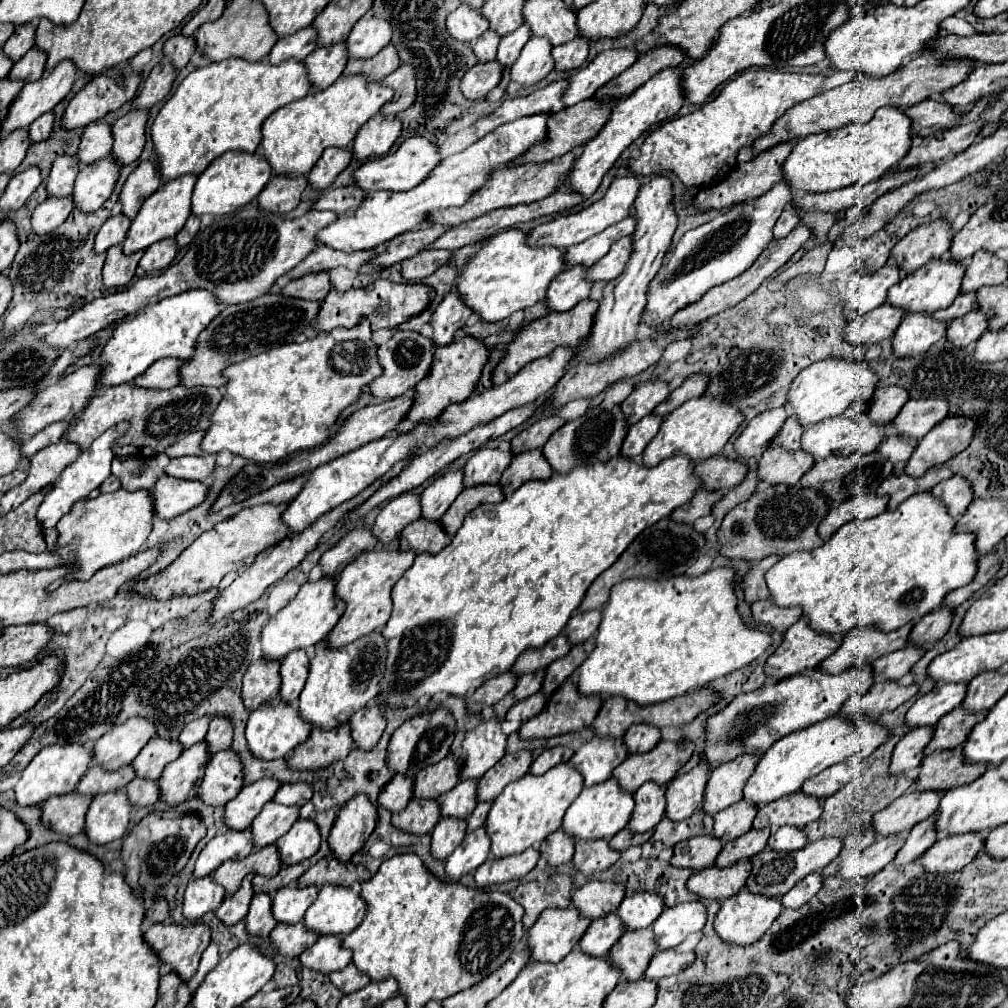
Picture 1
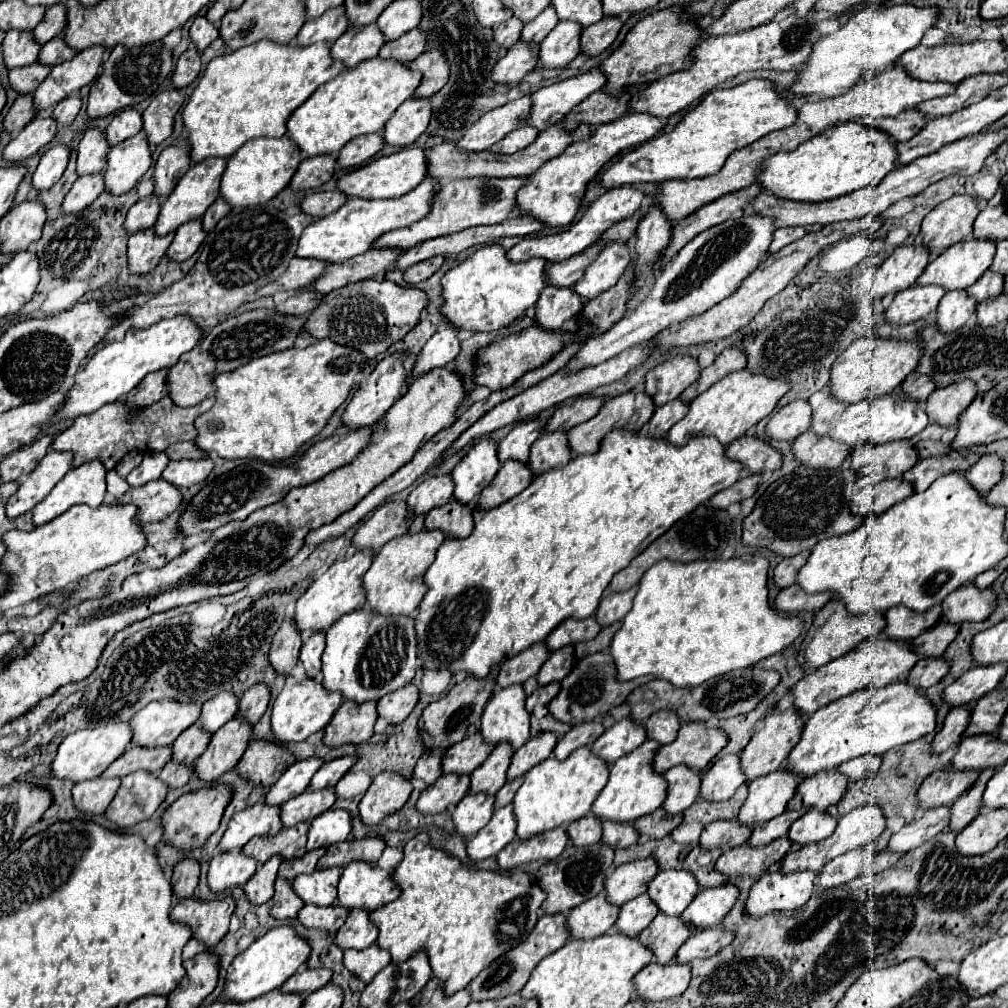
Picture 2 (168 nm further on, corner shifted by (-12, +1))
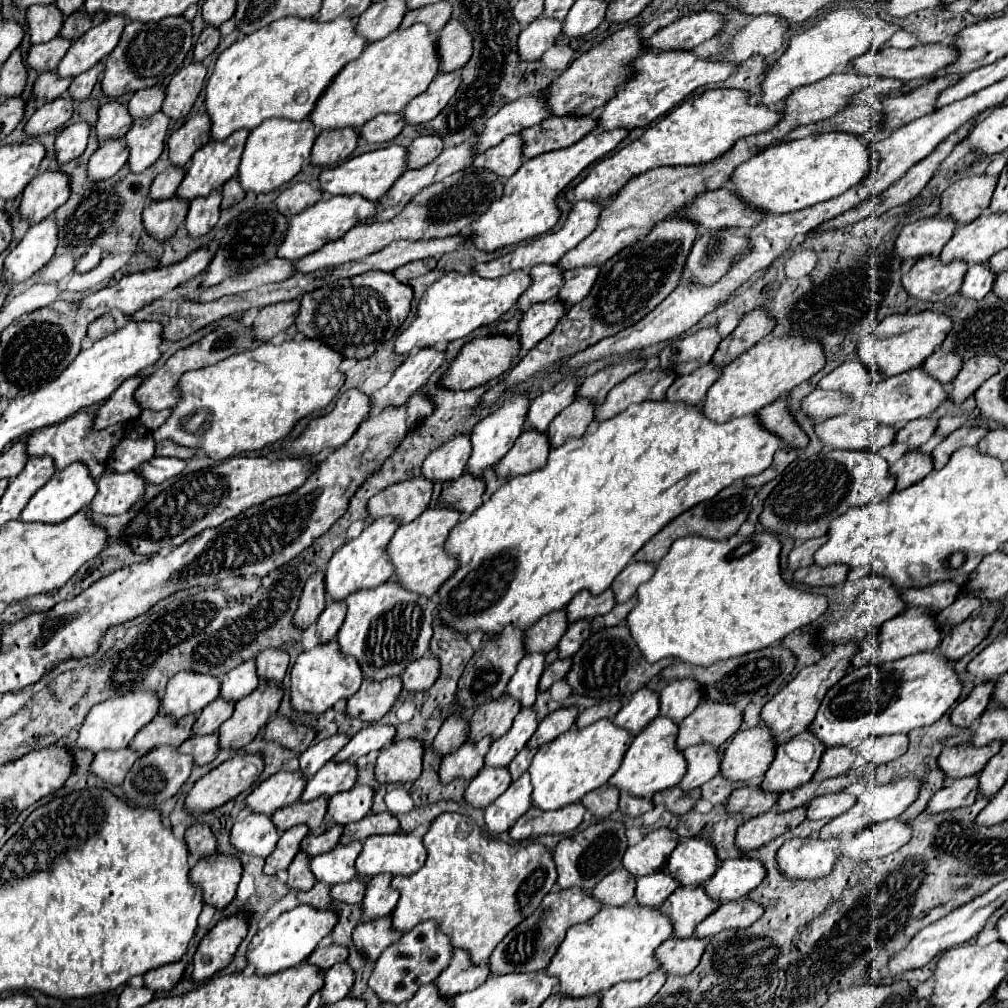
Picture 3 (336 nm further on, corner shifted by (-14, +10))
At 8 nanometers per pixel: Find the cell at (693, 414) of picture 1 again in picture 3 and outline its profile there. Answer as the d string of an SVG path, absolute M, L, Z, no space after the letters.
M765 337L723 369L721 377L707 391L703 411L717 423L757 413L783 393L787 395L799 383L811 379L825 363L827 357L819 341L811 341L809 337Z

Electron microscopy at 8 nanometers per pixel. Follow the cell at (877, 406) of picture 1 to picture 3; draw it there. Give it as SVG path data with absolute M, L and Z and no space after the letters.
M935 349L931 357L923 363L923 369L927 369L929 375L939 377L941 383L949 383L957 377L957 373L963 367L963 359L957 353L943 353L943 349Z

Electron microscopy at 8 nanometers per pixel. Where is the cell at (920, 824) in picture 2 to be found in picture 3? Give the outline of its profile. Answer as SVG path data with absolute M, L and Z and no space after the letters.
M971 775L965 779L955 779L955 783L947 783L941 791L933 795L929 801L927 811L929 813L939 813L939 811L949 811L957 807L971 805L979 795L979 777Z

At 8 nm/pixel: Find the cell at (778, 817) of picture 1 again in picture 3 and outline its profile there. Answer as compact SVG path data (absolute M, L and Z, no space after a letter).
M839 745L839 749L827 749L821 757L819 769L817 769L813 779L823 781L829 777L845 775L853 767L853 761L857 759L857 755L859 755L857 749L853 749L849 745Z

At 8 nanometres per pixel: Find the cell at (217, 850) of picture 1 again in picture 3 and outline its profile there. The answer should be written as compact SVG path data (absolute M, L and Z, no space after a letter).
M299 769L277 771L247 797L247 809L273 815L277 809L295 803L301 797L305 785L307 779L303 777L303 773L299 773Z

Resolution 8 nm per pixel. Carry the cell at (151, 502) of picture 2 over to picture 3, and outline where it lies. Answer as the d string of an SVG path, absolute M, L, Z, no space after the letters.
M103 473L97 477L97 495L91 501L91 513L117 515L125 513L141 499L145 481L137 473Z

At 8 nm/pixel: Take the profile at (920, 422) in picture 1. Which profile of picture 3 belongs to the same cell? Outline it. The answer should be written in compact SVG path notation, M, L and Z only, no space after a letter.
M975 355L969 361L965 361L961 373L953 379L953 391L949 395L951 401L963 403L969 395L973 395L989 377L993 377L999 371L1001 363L995 355Z

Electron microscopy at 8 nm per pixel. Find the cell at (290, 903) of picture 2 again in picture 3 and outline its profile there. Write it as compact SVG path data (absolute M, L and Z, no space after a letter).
M299 851L297 857L293 859L293 863L289 865L289 879L287 885L291 889L299 889L299 891L309 891L315 885L315 875L309 869L309 855L305 851Z

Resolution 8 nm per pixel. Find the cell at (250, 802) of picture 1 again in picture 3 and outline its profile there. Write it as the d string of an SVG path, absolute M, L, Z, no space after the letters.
M333 735L329 739L323 739L315 745L311 745L305 753L299 757L299 769L305 773L305 777L313 777L327 761L331 761L349 741L347 735Z

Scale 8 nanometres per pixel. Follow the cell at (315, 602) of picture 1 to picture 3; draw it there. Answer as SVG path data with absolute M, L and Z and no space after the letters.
M383 517L375 519L363 533L351 541L347 541L329 561L325 571L325 589L327 595L333 599L343 601L347 595L359 591L359 589L371 589L381 585L383 581L393 577L393 565L387 557L387 545L393 537L393 533L399 529L399 521L395 517Z

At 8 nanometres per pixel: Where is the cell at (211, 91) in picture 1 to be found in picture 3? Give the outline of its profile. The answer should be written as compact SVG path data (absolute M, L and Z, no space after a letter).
M285 17L245 35L225 49L207 81L205 105L213 123L211 139L223 141L237 129L251 131L271 117L307 119L337 73L367 47L367 41L355 33L355 23L349 17L337 17L325 23Z

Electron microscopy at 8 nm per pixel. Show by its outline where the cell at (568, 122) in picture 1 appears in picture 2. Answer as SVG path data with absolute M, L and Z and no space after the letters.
M561 122L549 124L547 130L543 130L533 144L529 144L525 150L519 150L515 154L493 154L491 150L481 152L465 152L457 148L457 144L439 144L427 152L429 160L429 176L435 176L439 180L457 180L457 178L505 178L505 176L531 176L535 174L545 162L551 158L557 158L557 154L563 154L563 150L571 142L579 142L589 138L593 134L591 126L577 126L577 130L565 130Z

